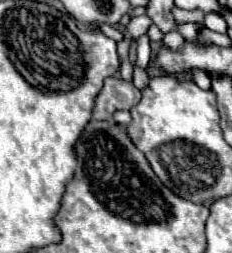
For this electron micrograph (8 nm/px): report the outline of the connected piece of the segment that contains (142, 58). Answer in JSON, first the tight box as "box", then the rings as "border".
{"box":[134,35,150,69],"border":[[[142,35],[137,40],[137,59],[134,65],[146,69],[148,63],[150,63],[150,39],[148,35]]]}

